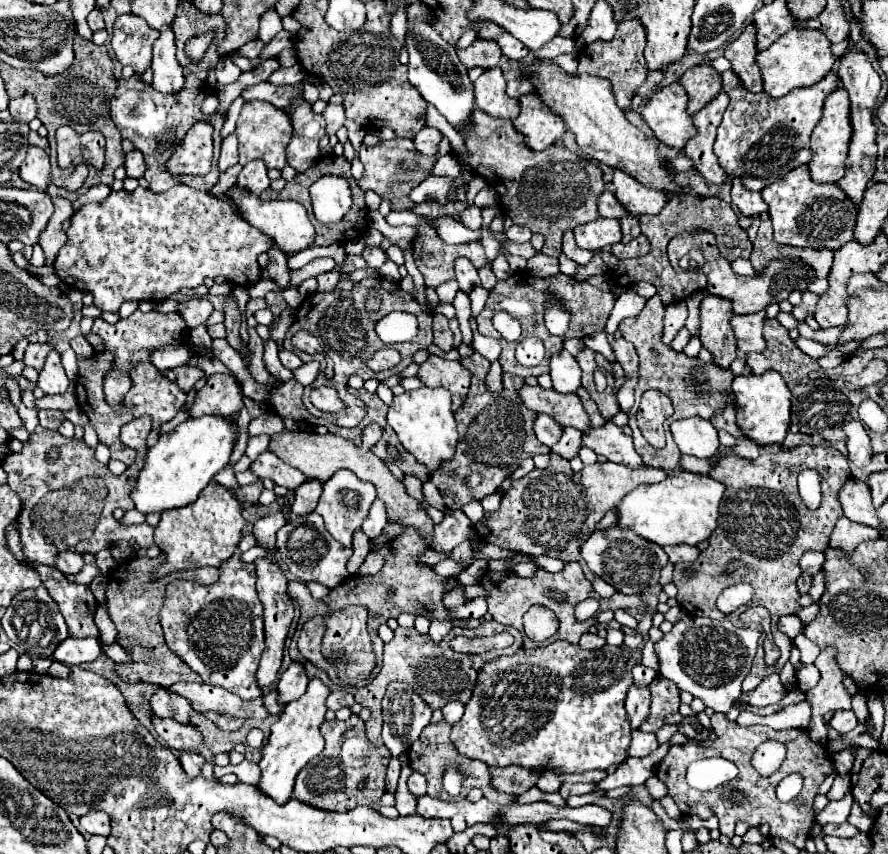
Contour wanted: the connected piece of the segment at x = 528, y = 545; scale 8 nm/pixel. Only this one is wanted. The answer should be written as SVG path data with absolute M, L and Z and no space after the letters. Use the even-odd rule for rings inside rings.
M552 452L552 460L544 470L534 468L520 480L514 480L508 492L502 496L500 510L486 512L484 518L474 524L480 540L496 544L500 548L522 552L528 556L552 556L562 562L580 562L586 578L590 582L596 576L584 566L580 556L580 544L588 540L588 536L596 530L596 524L604 518L604 514L618 506L618 502L632 492L640 484L656 484L668 476L664 468L652 468L642 464L640 468L632 468L626 464L614 462L596 462L592 466L584 466L580 472L574 472L562 456Z

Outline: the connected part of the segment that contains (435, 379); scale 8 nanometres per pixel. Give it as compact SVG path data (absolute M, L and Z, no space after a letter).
M430 356L418 372L418 378L426 386L444 386L452 392L452 408L458 410L470 390L470 372L460 360L446 360L440 356Z

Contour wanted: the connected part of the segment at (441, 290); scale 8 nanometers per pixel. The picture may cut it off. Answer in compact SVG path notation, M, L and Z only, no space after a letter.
M456 280L440 284L440 286L436 288L436 292L438 292L438 298L440 298L440 302L452 302L452 300L454 300L454 296L456 296L456 292L458 292Z

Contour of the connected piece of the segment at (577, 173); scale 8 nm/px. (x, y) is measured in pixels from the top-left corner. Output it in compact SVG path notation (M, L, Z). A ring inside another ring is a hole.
M478 108L476 112L472 112L472 118L474 134L464 138L470 150L472 170L480 172L498 192L498 196L504 200L504 204L500 206L514 220L514 224L544 234L546 244L540 252L558 258L566 230L574 230L580 224L600 218L598 196L606 188L602 170L590 160L584 160L578 154L570 152L562 144L552 144L540 152L530 150L524 142L524 136L514 128L512 120L492 118Z

